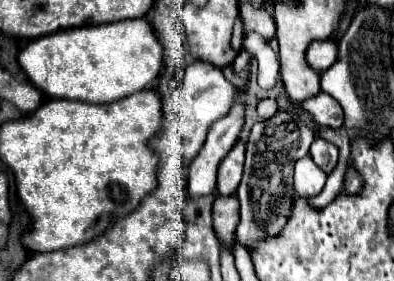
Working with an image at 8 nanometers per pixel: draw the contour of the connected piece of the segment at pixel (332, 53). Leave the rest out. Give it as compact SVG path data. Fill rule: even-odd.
M329 38L329 40L315 40L309 44L307 48L307 62L311 68L315 70L327 70L331 64L335 64L335 56L337 56L337 40Z

